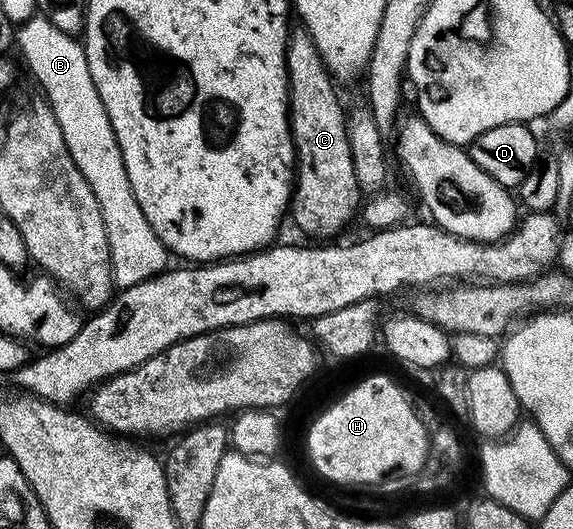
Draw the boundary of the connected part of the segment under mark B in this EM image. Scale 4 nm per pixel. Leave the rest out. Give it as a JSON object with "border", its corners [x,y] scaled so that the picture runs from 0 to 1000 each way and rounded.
{"border":[[[70,30],[51,34],[28,51],[28,93],[37,93],[51,132],[61,153],[72,161],[77,191],[86,195],[96,227],[110,250],[110,265],[124,287],[124,302],[145,325],[152,348],[159,348],[159,363],[166,363],[166,378],[173,378],[173,393],[180,408],[180,423],[187,431],[190,456],[190,490],[197,509],[197,539],[204,544],[234,541],[250,529],[267,526],[290,509],[288,493],[298,488],[297,474],[288,471],[277,446],[257,423],[257,408],[250,408],[250,393],[243,393],[243,378],[236,378],[236,363],[229,363],[229,340],[222,340],[222,318],[215,310],[215,295],[208,280],[208,265],[194,242],[194,227],[187,219],[187,204],[180,204],[180,189],[166,166],[166,151],[159,151],[159,129],[152,129],[152,106],[147,85],[133,70],[103,60],[89,38]]]}

